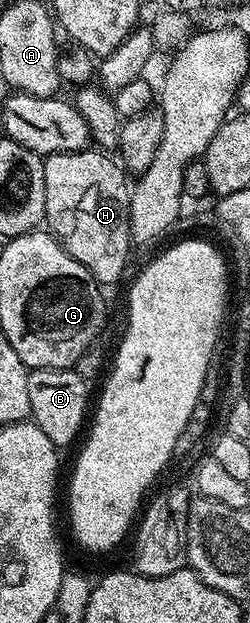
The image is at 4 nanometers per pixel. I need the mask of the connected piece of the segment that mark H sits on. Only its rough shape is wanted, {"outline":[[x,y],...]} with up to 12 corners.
{"outline":[[44,160],[45,228],[99,286],[130,261],[123,166]]}

